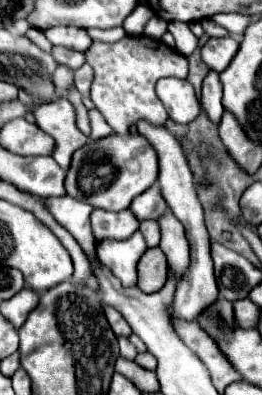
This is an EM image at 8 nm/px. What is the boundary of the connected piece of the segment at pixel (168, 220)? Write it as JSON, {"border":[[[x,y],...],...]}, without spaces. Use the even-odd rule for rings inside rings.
{"border":[[[166,209],[166,213],[158,217],[158,225],[160,225],[160,233],[162,233],[160,249],[168,257],[168,265],[172,267],[174,275],[178,277],[184,273],[184,269],[190,263],[190,247],[188,247],[186,235],[184,235],[184,227],[172,215],[170,209]]]}

